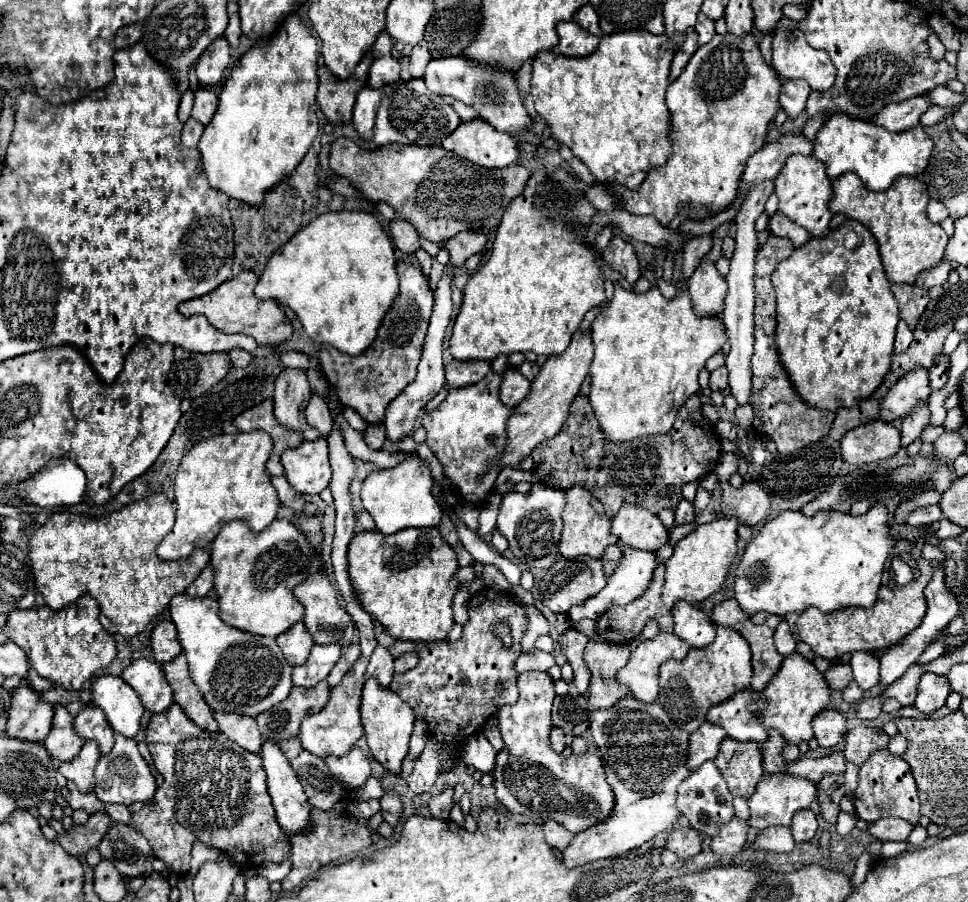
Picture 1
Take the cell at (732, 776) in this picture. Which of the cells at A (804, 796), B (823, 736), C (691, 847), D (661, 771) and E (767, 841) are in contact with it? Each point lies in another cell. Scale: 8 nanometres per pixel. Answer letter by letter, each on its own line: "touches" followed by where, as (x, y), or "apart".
A: touches (755, 785)
B: apart
C: apart
D: apart
E: apart

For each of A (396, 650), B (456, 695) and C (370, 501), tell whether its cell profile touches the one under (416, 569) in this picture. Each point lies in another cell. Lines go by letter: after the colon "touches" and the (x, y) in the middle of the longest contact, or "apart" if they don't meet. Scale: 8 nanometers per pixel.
A: touches (410, 640)
B: touches (436, 641)
C: touches (405, 528)

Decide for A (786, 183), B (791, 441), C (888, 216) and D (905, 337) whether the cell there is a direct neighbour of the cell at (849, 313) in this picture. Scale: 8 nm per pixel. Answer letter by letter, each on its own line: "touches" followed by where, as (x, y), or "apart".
A: touches (821, 236)
B: touches (775, 343)
C: touches (877, 246)
D: touches (895, 329)

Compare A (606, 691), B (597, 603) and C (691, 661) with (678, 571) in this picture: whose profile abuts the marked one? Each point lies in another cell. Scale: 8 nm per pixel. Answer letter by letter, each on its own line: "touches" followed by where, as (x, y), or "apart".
A: touches (610, 642)
B: touches (632, 600)
C: apart

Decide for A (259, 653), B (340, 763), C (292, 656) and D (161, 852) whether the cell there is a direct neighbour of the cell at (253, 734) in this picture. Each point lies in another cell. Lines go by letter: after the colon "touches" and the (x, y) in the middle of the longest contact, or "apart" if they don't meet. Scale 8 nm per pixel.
A: touches (236, 713)
B: apart
C: apart
D: touches (237, 743)

